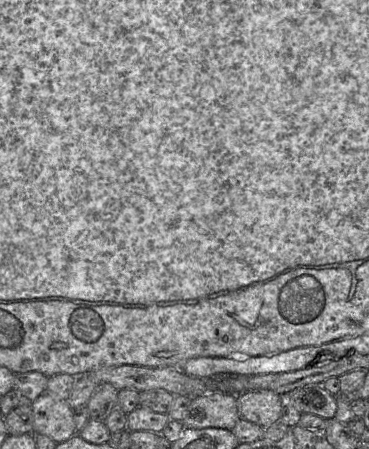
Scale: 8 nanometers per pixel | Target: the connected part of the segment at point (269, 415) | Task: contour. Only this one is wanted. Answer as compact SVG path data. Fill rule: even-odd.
M269 390L243 392L236 397L240 419L255 423L264 429L281 417L283 398Z

